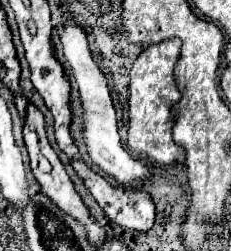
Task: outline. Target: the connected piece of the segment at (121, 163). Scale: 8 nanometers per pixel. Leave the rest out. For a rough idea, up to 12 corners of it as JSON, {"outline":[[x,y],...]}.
{"outline":[[87,32],[59,40],[77,80],[91,160],[121,186],[151,176],[121,146],[115,106]]}

